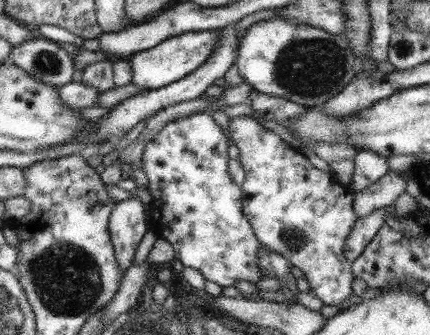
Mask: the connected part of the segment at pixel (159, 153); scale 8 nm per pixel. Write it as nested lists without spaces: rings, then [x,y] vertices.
[[[194,113],[170,121],[146,147],[142,153],[142,173],[148,179],[146,201],[148,201],[148,231],[154,231],[158,239],[164,239],[174,249],[174,259],[184,267],[198,269],[198,273],[220,287],[230,287],[240,279],[248,283],[258,283],[264,279],[258,267],[260,243],[254,231],[242,215],[242,189],[238,189],[228,177],[228,155],[222,129],[212,121],[212,113]]]

